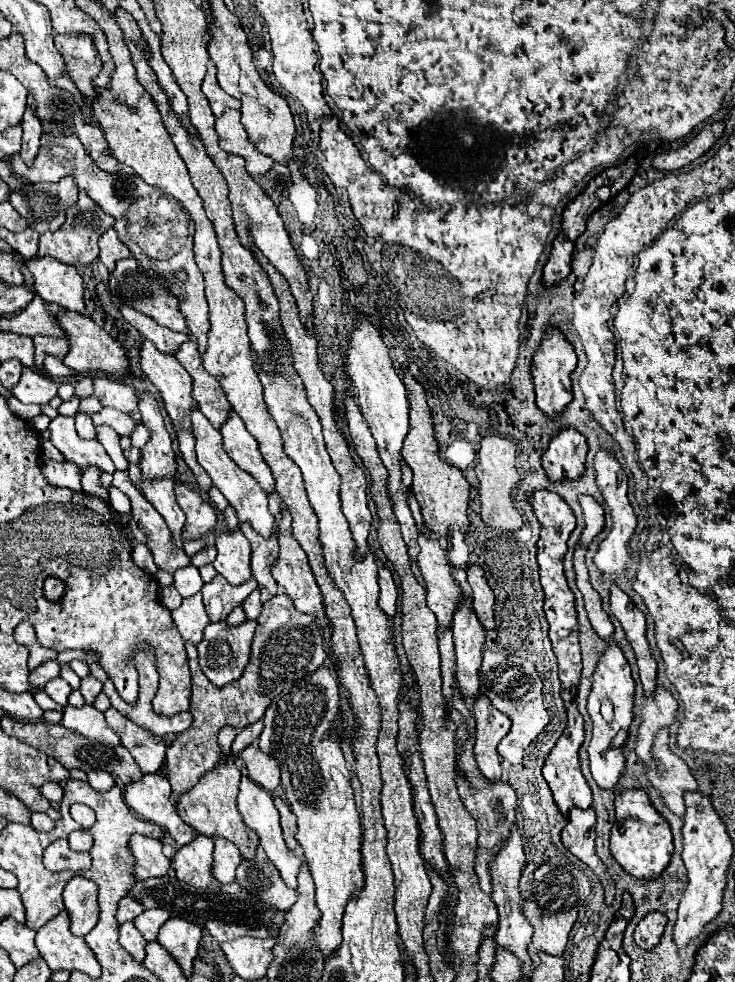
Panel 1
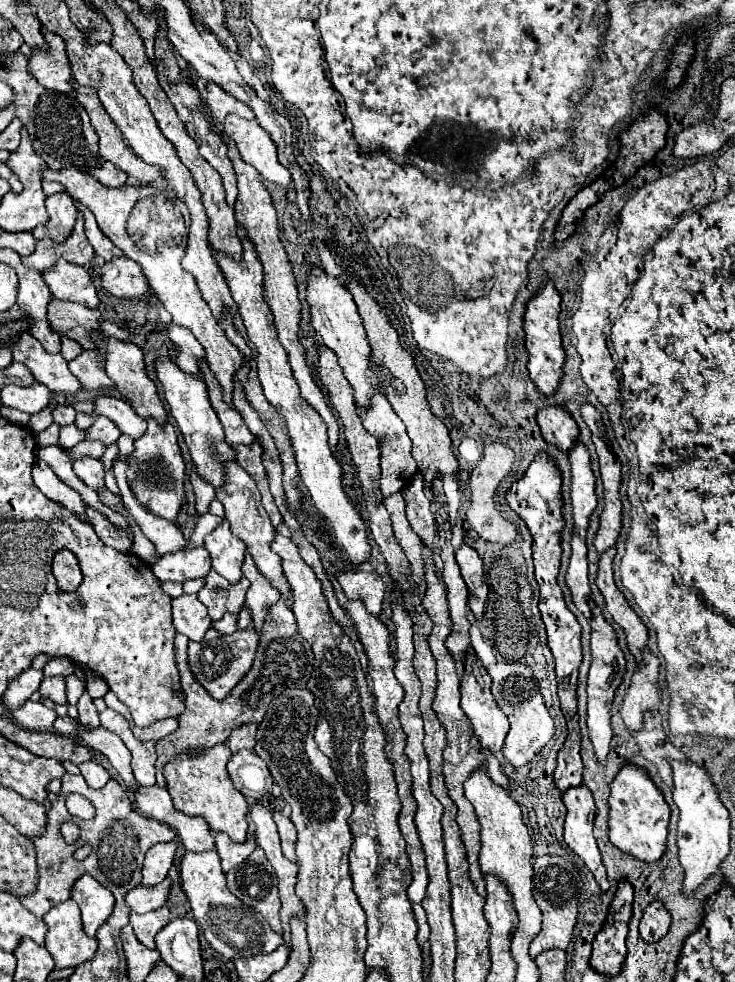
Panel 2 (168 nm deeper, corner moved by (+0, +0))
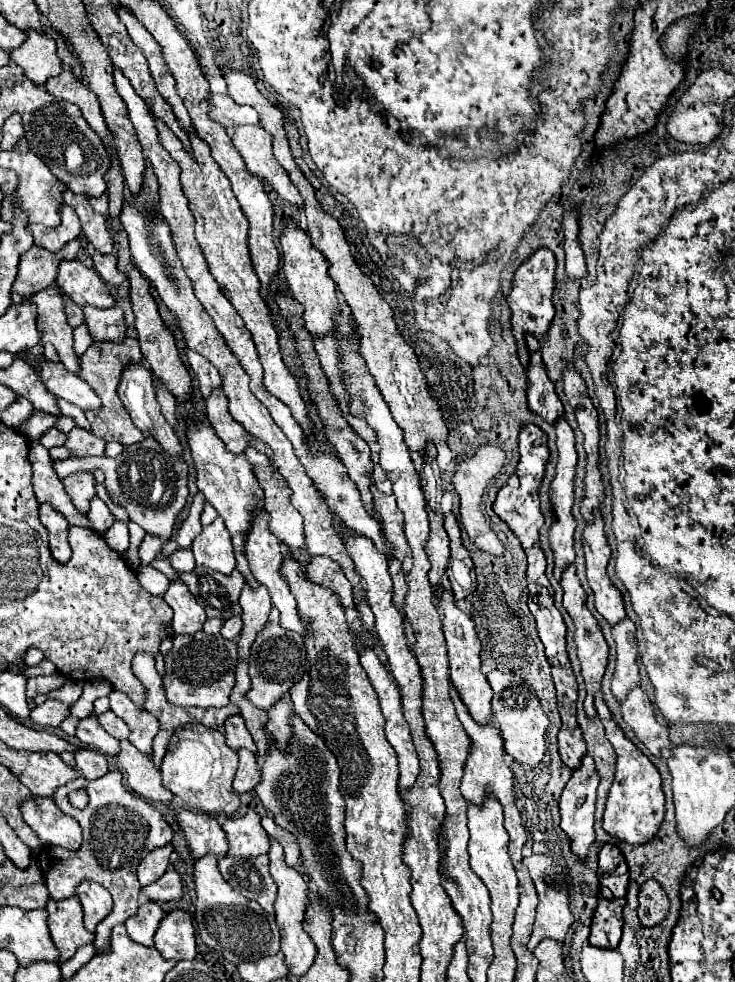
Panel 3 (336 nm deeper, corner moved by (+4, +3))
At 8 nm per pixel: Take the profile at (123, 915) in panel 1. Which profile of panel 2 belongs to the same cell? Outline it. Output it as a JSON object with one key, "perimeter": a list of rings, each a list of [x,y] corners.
{"perimeter":[[[170,878],[162,880],[156,886],[136,886],[134,890],[130,890],[126,894],[126,904],[132,912],[138,912],[138,914],[158,910],[166,904],[168,894],[170,894],[170,886],[172,886]]]}

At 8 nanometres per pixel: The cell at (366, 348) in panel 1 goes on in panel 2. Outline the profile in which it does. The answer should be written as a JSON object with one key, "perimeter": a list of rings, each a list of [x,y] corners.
{"perimeter":[[[312,266],[306,282],[306,302],[310,306],[312,326],[320,336],[320,342],[334,350],[334,354],[338,356],[338,366],[342,368],[346,380],[352,384],[356,402],[360,406],[368,406],[368,398],[374,394],[376,388],[380,388],[380,380],[370,368],[370,344],[366,340],[362,318],[358,314],[356,302],[352,300],[352,294],[348,294],[340,278],[332,278],[322,268]]]}

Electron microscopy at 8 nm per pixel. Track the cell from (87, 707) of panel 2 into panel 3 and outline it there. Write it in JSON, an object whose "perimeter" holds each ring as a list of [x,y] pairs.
{"perimeter":[[[90,715],[86,719],[80,719],[76,727],[76,737],[88,745],[94,751],[102,751],[102,755],[116,755],[118,751],[118,739],[110,737],[100,725],[96,715]]]}

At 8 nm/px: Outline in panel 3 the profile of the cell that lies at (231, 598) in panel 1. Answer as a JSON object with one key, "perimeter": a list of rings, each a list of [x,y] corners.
{"perimeter":[[[196,567],[192,573],[180,573],[182,581],[188,585],[190,593],[204,607],[208,617],[230,619],[240,613],[238,597],[244,585],[244,577],[240,571],[232,575],[222,575],[208,567]]]}

